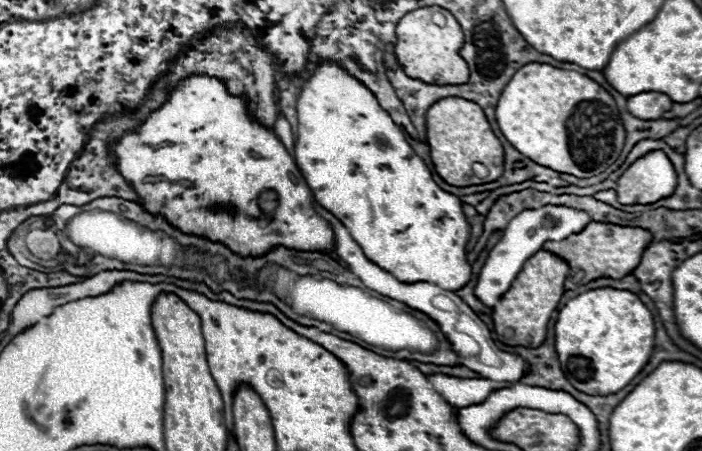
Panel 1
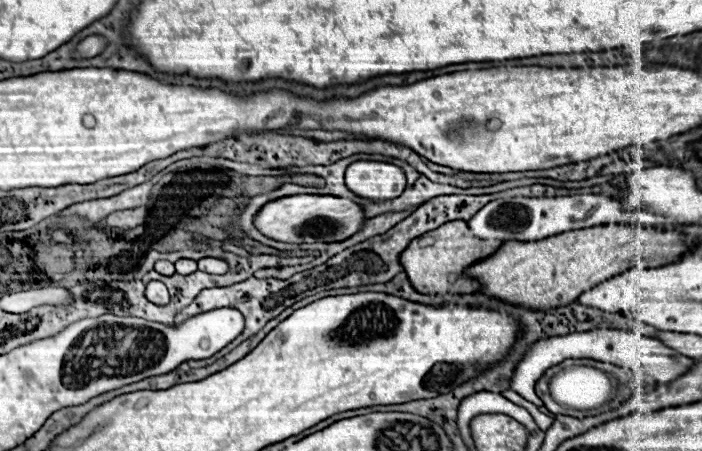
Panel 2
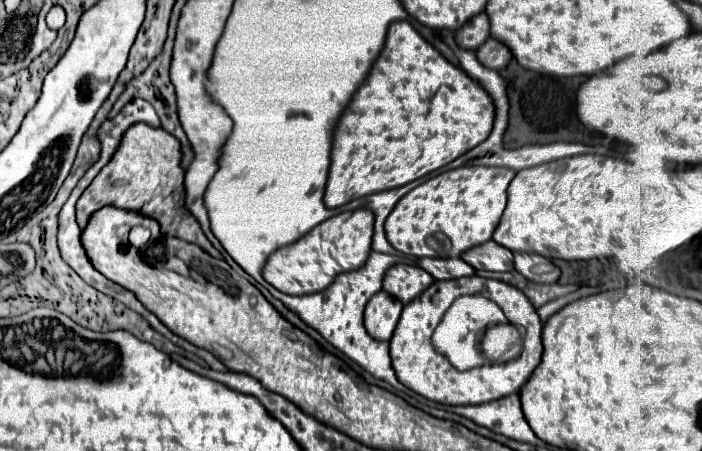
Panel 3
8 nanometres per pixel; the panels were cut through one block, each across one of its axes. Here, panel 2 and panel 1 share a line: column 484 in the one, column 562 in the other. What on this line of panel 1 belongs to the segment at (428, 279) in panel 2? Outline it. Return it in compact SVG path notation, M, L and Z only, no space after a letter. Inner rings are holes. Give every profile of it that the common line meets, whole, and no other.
M590 222L580 234L572 234L560 242L546 242L542 248L550 250L552 254L564 258L570 266L570 274L574 276L580 272L586 280L596 278L624 278L628 276L640 262L646 246L652 242L652 234L642 228L628 228L604 222Z

